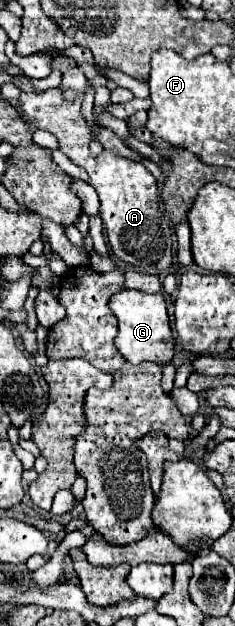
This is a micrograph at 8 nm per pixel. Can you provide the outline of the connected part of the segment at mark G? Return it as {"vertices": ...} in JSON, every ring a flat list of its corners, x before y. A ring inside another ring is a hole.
{"vertices":[[122,290,112,296,110,308,118,318,118,334,114,338,116,350,130,362,154,362,158,366,166,366,174,358,174,336,170,330,166,302,162,294,142,294,136,290]]}

